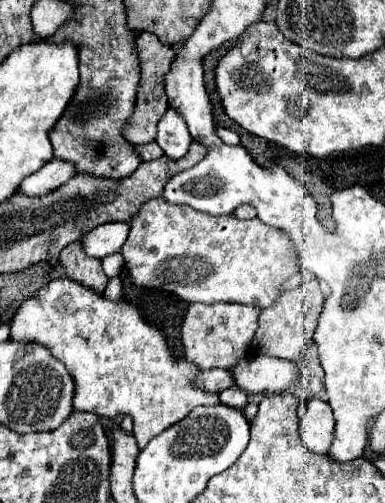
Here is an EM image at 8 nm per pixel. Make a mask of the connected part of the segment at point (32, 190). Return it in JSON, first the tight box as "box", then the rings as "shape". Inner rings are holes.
{"box":[18,160,74,196],"shape":[[[50,160],[38,172],[26,176],[18,186],[18,192],[26,196],[46,196],[70,178],[74,178],[74,172],[70,172],[70,164],[62,164],[62,160]]]}

